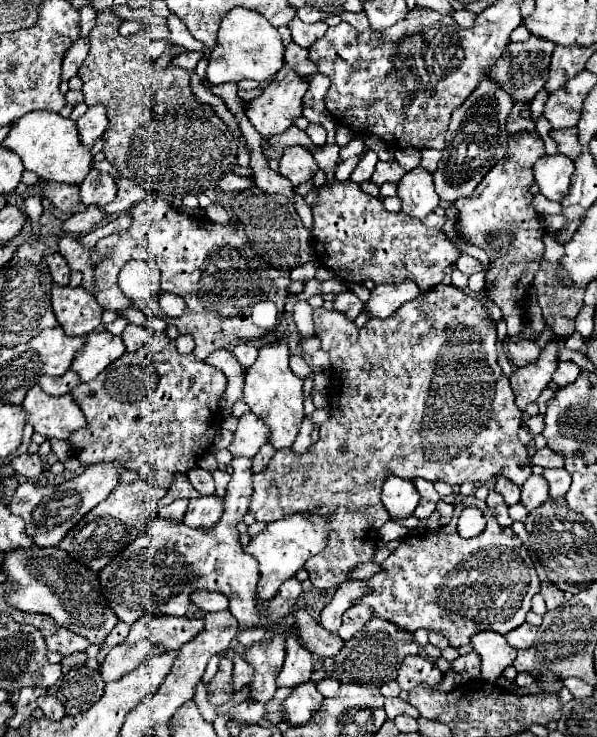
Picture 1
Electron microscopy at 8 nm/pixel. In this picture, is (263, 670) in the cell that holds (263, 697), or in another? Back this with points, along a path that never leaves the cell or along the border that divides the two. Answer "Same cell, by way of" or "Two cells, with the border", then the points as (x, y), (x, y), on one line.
Same cell, by way of (269, 691)

